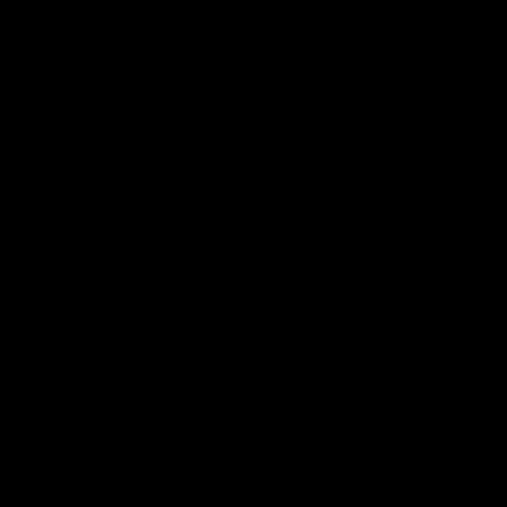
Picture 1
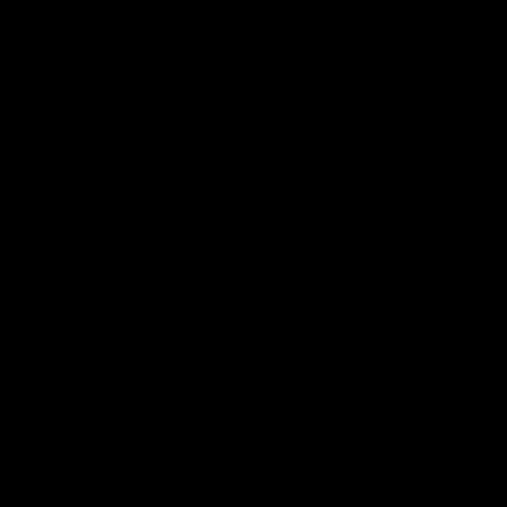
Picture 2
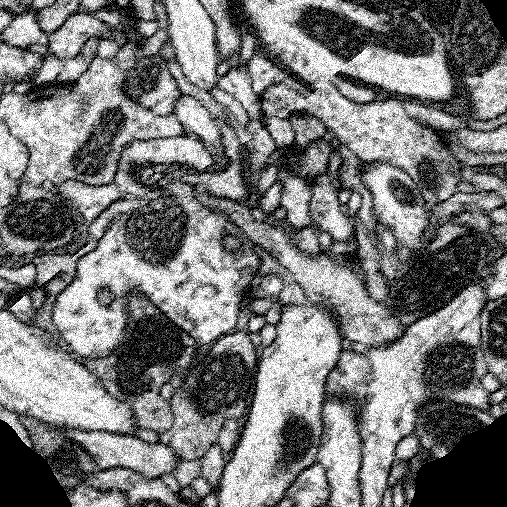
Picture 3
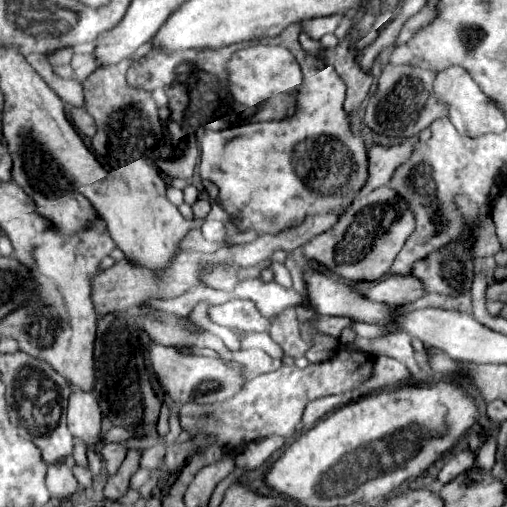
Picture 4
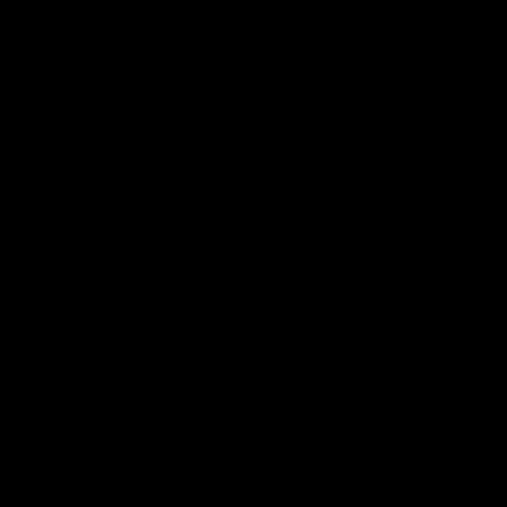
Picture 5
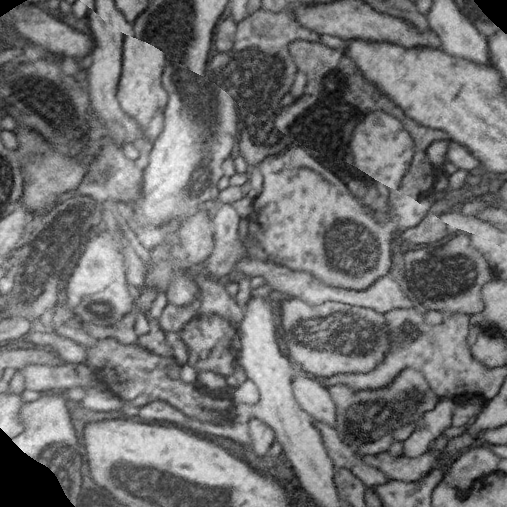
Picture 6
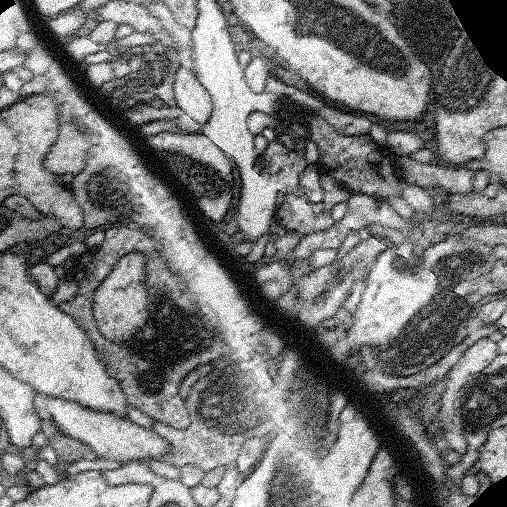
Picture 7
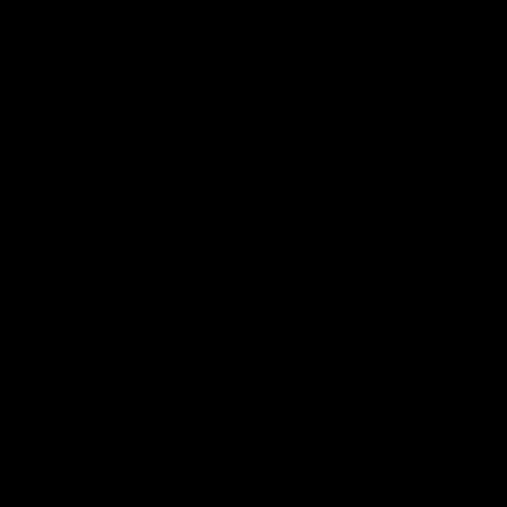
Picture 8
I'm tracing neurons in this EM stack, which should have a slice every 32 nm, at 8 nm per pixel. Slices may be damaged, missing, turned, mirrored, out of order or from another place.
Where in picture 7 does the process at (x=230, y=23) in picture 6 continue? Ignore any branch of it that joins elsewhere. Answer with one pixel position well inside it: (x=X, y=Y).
(x=253, y=449)

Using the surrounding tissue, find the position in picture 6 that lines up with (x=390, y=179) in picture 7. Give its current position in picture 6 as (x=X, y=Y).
(x=106, y=365)

